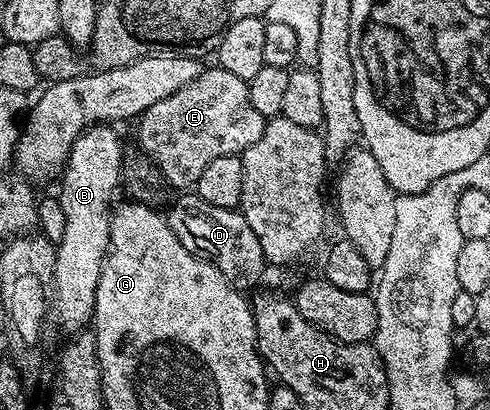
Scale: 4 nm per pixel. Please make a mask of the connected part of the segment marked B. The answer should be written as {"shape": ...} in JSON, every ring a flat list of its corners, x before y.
{"shape":[[97,123,89,125,84,132,78,135,74,147,68,153,68,163,64,167,64,172,59,178,60,206,62,215,66,215,66,231,62,231,62,239,56,245,56,264,52,266,50,280,56,284,56,301,54,297,54,313,56,317,71,331,80,331,84,325,93,320,96,311,96,288,98,279,102,275,104,260,108,254,108,244,110,243,110,223,112,222,112,192,122,181,122,170,126,165,124,149,120,146,120,137,115,133,113,126,108,123]]}

